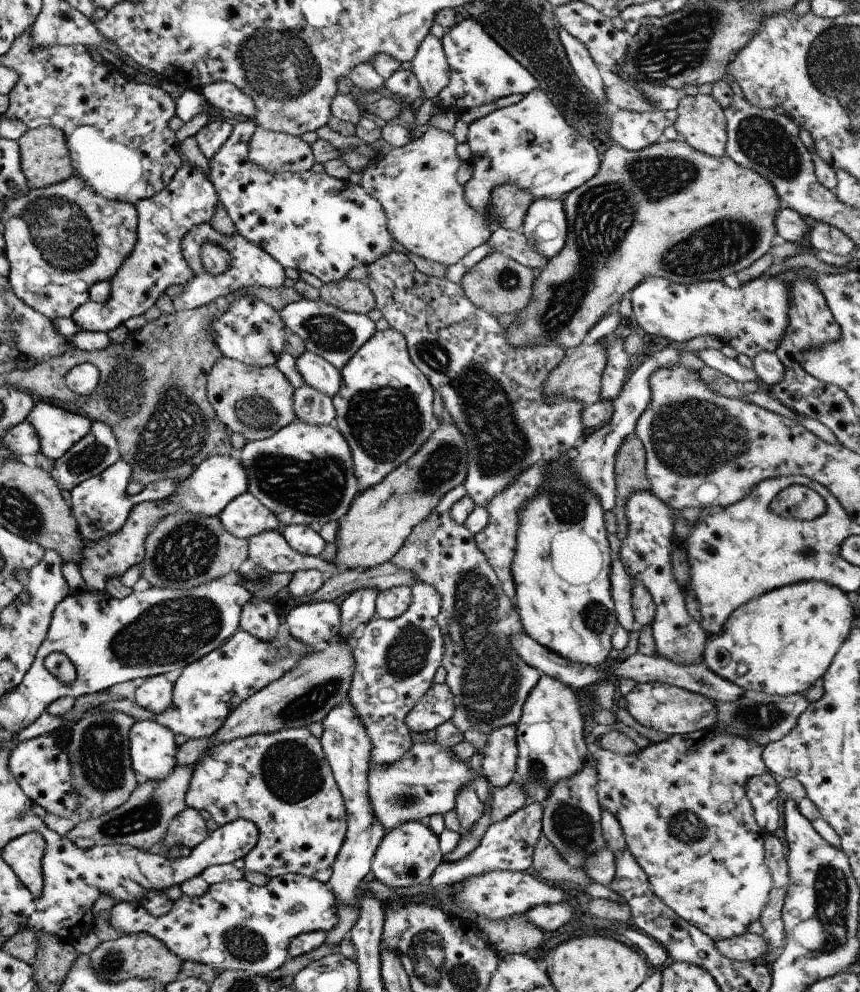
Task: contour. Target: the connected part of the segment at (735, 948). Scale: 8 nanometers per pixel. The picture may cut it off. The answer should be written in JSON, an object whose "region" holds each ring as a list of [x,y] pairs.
{"region":[[[755,933],[732,936],[726,940],[718,940],[715,944],[720,954],[735,961],[753,961],[768,954],[768,944],[764,936]]]}

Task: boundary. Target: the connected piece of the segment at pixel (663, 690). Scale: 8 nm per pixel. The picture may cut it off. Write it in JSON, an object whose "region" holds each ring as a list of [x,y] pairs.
{"region":[[[637,683],[632,692],[624,696],[626,709],[634,720],[646,728],[654,728],[670,735],[688,734],[714,727],[718,720],[716,702],[674,684]]]}

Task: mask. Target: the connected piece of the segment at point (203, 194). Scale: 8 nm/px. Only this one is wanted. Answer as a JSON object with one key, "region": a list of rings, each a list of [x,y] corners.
{"region":[[[187,162],[178,168],[164,190],[139,200],[135,204],[138,212],[136,246],[118,272],[109,280],[112,294],[108,302],[96,304],[88,300],[72,314],[72,320],[80,331],[110,332],[129,318],[143,315],[148,308],[152,308],[168,286],[184,285],[192,279],[194,270],[184,260],[181,239],[192,226],[209,222],[214,216],[218,202],[216,189],[206,173]]]}

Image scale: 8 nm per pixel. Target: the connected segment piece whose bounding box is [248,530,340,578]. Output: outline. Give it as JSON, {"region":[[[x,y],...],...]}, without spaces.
{"region":[[[266,530],[248,538],[248,555],[254,564],[268,572],[292,572],[316,569],[324,576],[339,573],[335,563],[329,563],[322,557],[313,557],[296,552],[284,538],[281,530]]]}

